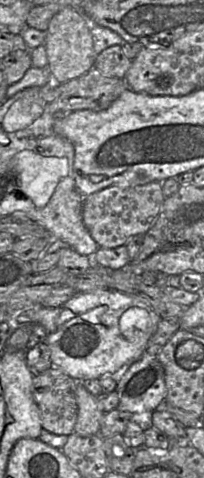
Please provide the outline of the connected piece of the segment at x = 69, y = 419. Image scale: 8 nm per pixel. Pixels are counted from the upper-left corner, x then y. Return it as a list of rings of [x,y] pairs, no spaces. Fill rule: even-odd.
[[[55,366],[36,374],[33,377],[32,394],[40,410],[42,428],[59,435],[70,435],[78,414],[76,402],[76,387],[78,381]]]

